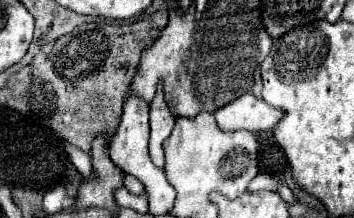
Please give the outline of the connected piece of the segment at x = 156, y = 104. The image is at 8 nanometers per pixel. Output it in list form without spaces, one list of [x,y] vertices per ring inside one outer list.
[[[163,83],[157,85],[157,93],[151,101],[151,137],[149,137],[149,153],[151,153],[151,161],[161,169],[163,167],[163,141],[171,135],[173,131],[173,121],[175,115],[171,113],[167,101],[165,101],[165,93],[163,93]]]

